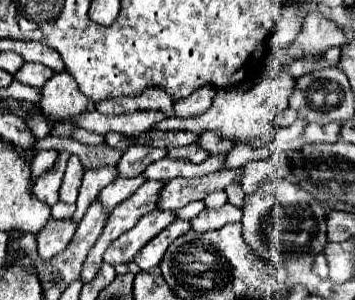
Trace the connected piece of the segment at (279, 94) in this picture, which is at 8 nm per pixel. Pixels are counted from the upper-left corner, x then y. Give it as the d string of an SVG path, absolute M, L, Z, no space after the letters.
M278 71L278 75L262 79L258 85L254 85L248 91L236 91L236 87L220 89L214 97L212 107L206 113L202 113L198 117L190 117L190 119L168 117L168 119L156 123L154 129L160 129L160 131L164 131L164 129L166 131L194 131L194 133L218 131L224 137L232 137L238 143L248 141L254 147L262 147L274 139L272 121L278 113L282 113L288 107L288 97L292 95L294 81L296 81L296 77L288 75L286 71Z

